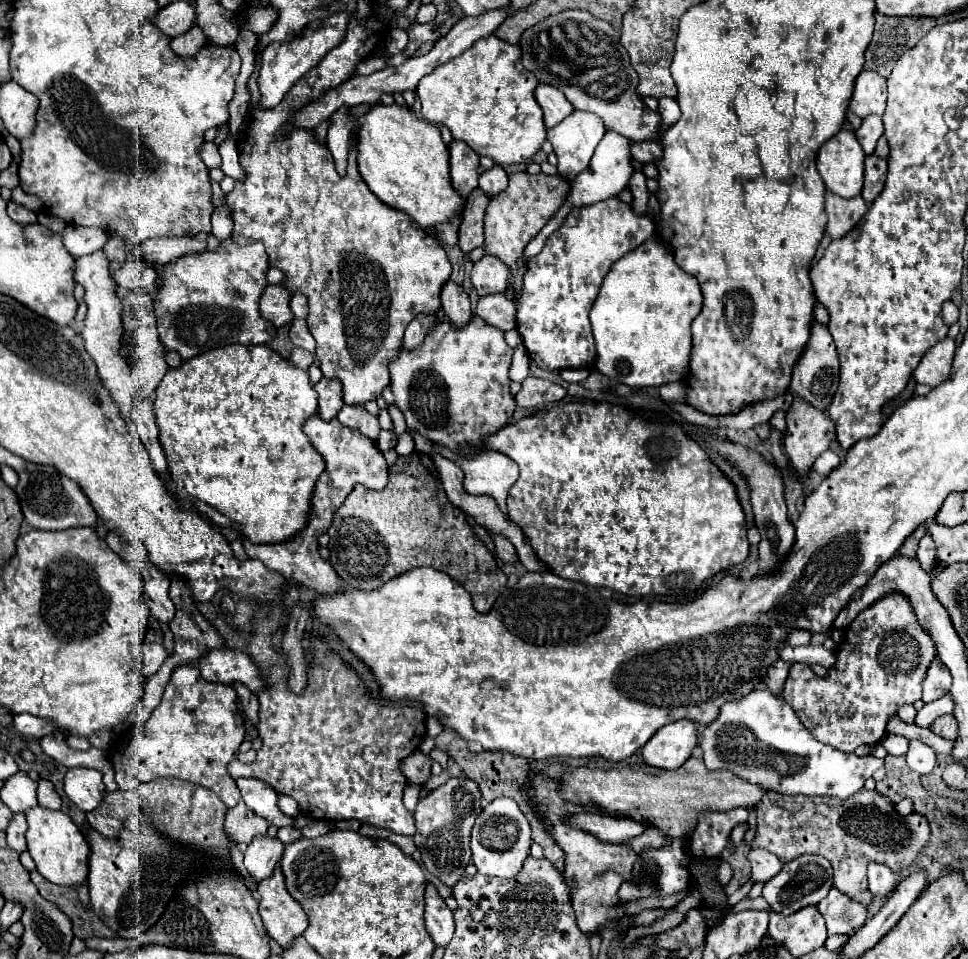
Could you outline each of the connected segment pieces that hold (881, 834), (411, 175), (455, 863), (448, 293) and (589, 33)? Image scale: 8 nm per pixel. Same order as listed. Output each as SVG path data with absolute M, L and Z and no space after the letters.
M863 788L859 794L847 798L847 802L767 792L757 804L757 836L751 848L765 848L777 854L781 862L791 862L801 854L821 854L835 870L835 888L861 904L869 904L867 862L883 862L893 872L909 868L929 836L931 830L925 816L909 814L901 818L895 814L893 802L875 790Z
M373 104L369 108L369 112L365 112L363 116L353 116L351 108L345 106L345 110L337 110L331 120L329 120L329 130L327 130L327 148L335 160L337 172L339 176L345 174L347 168L347 156L351 150L351 138L357 136L357 168L361 178L365 180L365 184L371 188L373 194L379 196L379 200L383 200L387 206L393 206L405 214L409 214L423 230L431 230L435 224L439 222L447 222L449 218L453 218L463 200L459 196L459 192L453 188L451 184L451 176L449 176L449 150L441 138L441 132L435 124L421 120L419 116L413 114L413 110L409 106L399 106L399 104Z
M449 778L443 786L439 786L439 818L433 814L435 794L423 798L415 808L415 826L417 832L413 836L415 846L421 852L423 866L437 876L445 886L453 888L455 882L465 874L467 864L471 862L471 828L475 818L481 814L481 792L479 786L469 778Z
M449 280L441 290L441 308L453 328L467 326L467 320L471 320L471 316L473 316L471 308L469 308L467 292L453 280Z
M567 10L567 12L559 12L559 14L549 16L543 22L537 22L535 26L531 26L527 32L523 32L519 48L521 48L523 66L529 72L533 72L539 82L559 88L567 96L567 100L575 106L575 110L597 114L603 120L607 130L619 132L633 142L659 138L659 134L661 134L659 114L649 110L643 104L643 98L637 94L639 78L637 78L637 72L631 66L627 50L623 48L623 44L619 40L617 28L613 28L607 22L591 16L589 12Z

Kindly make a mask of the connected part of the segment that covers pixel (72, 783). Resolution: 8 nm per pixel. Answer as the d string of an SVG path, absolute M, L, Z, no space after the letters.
M69 768L65 774L65 794L83 812L91 812L105 796L105 784L101 778L103 774L95 768Z

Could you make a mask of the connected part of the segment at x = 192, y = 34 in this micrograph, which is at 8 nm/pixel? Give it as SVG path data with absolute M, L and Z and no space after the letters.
M195 24L187 34L175 36L175 40L171 40L171 48L175 54L179 56L193 56L195 52L199 52L199 48L205 44L205 34L203 30L199 30L199 26Z

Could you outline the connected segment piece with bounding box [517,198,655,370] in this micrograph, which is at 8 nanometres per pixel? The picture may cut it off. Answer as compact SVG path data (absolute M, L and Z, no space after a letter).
M607 198L593 206L573 208L563 226L545 240L543 250L527 264L523 292L517 300L517 330L529 358L539 368L593 368L595 342L589 310L601 282L613 262L651 238L653 232L655 224L649 216L637 216L619 198Z

